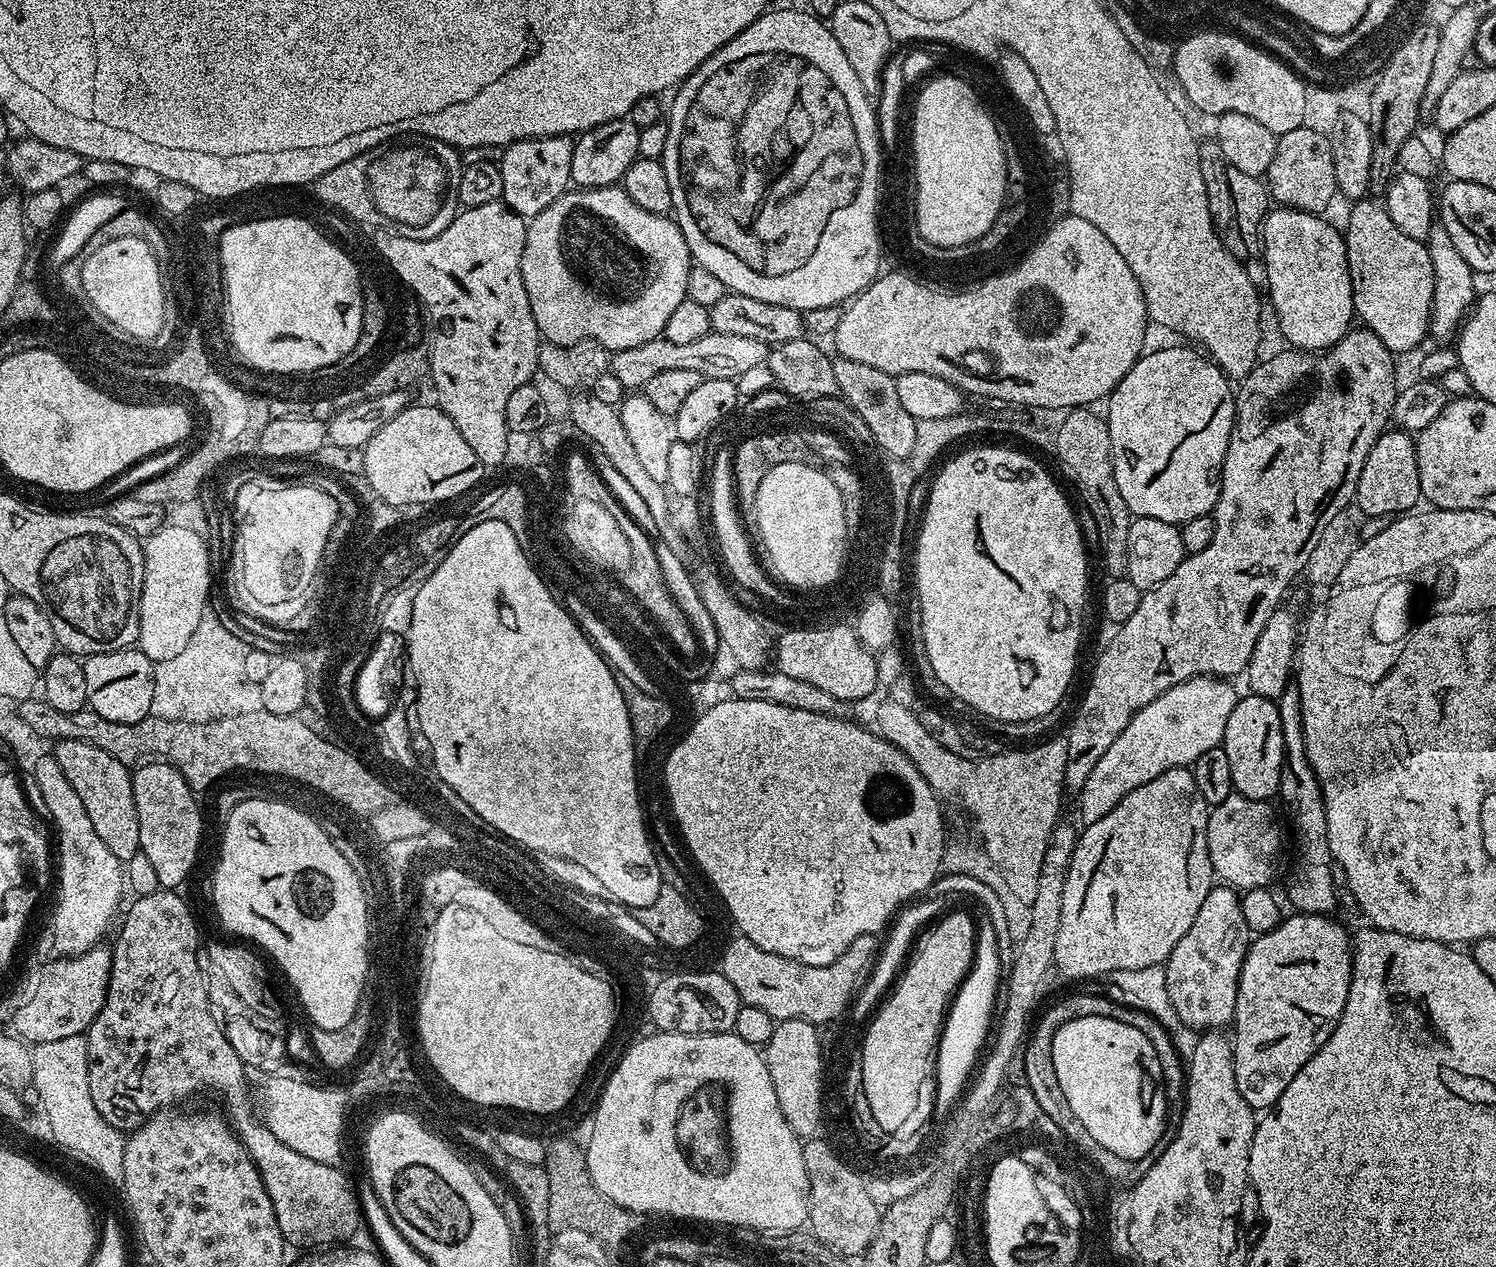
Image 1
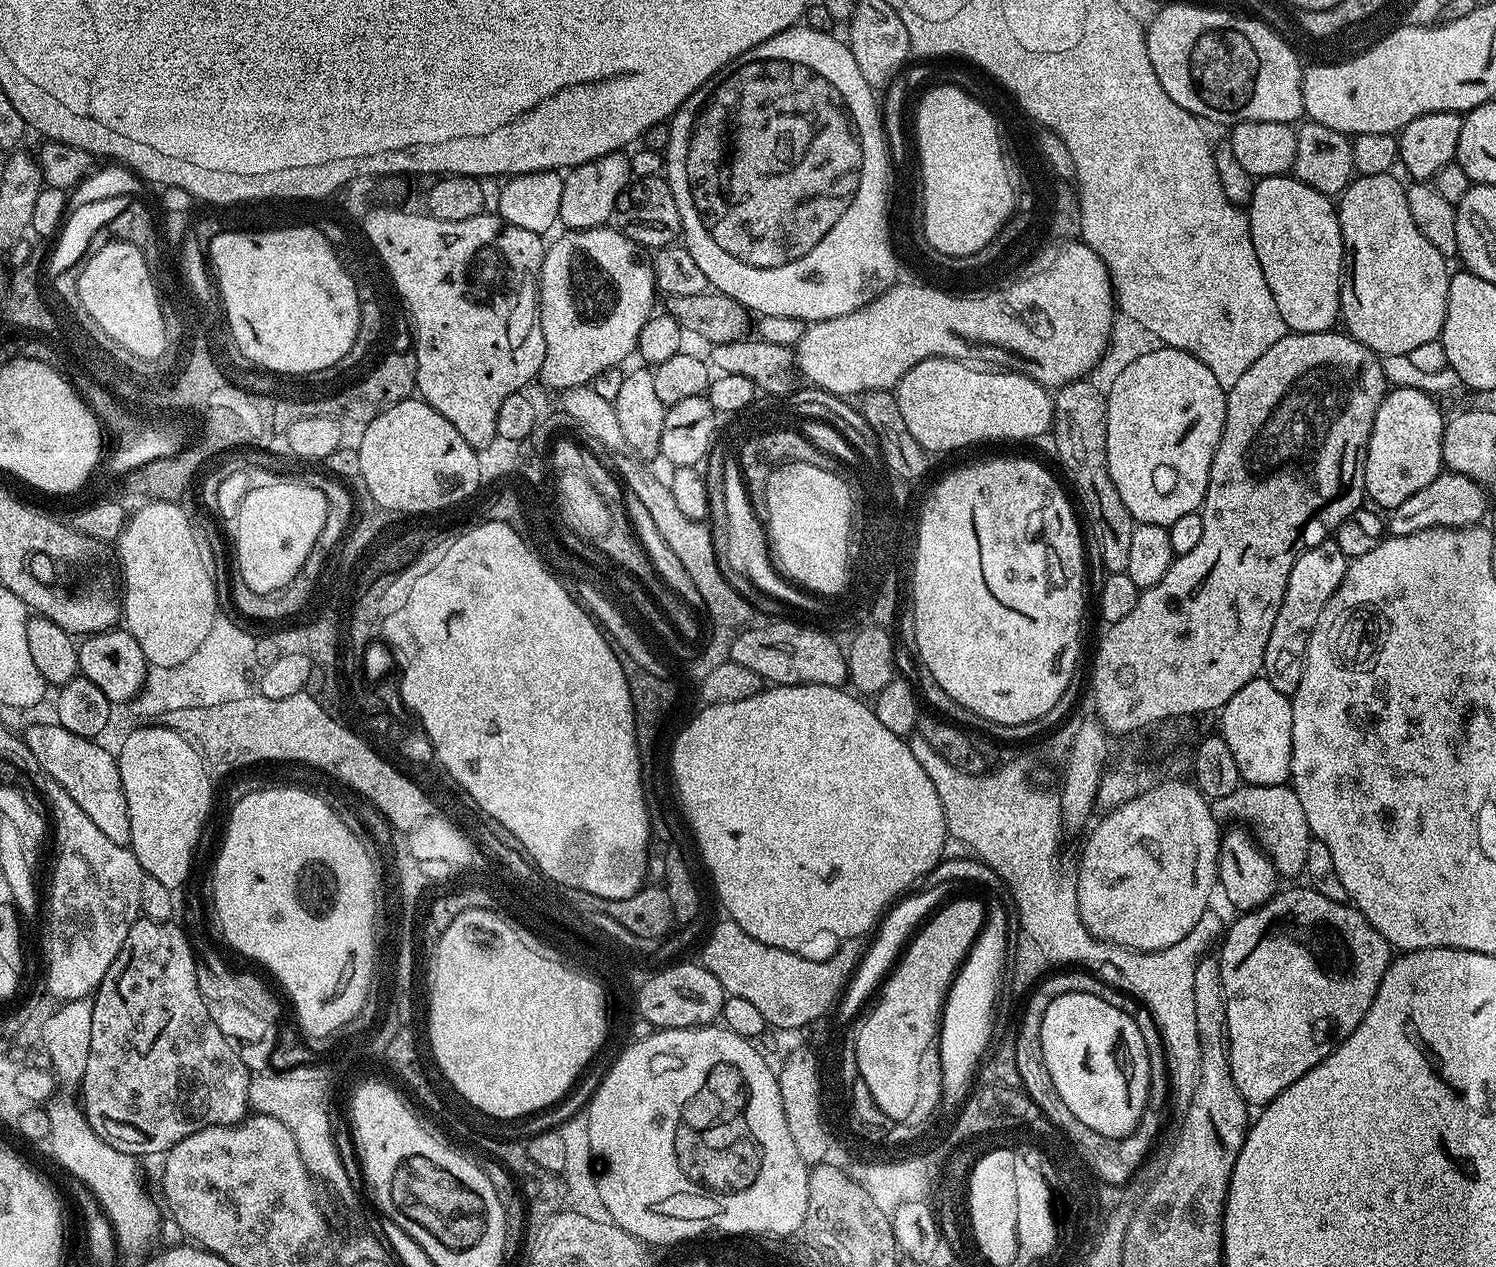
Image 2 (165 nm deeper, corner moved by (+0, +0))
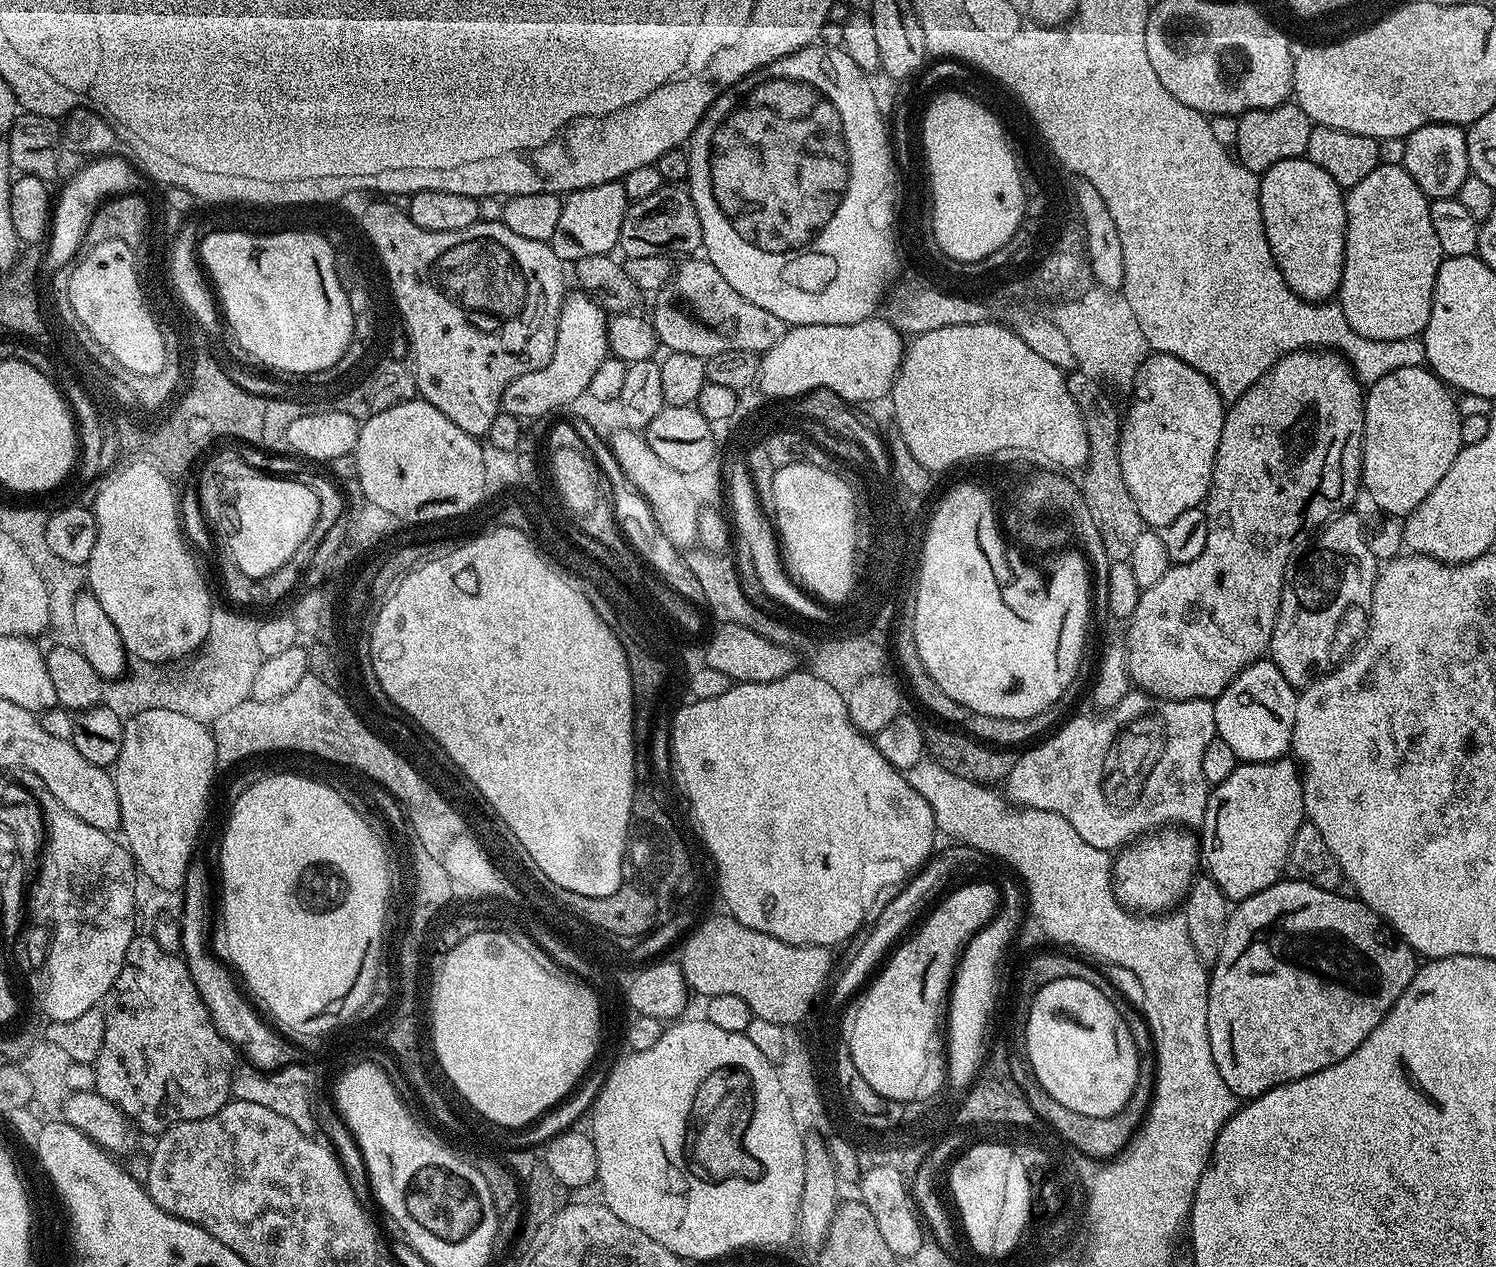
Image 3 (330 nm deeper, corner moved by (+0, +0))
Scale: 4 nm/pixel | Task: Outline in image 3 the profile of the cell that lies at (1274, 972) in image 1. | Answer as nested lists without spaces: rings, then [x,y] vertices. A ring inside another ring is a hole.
[[[1284,878],[1271,884],[1266,890],[1239,901],[1229,911],[1226,938],[1222,938],[1222,950],[1211,965],[1208,978],[1208,1033],[1210,1034],[1210,1054],[1214,1054],[1214,1066],[1218,1066],[1218,1074],[1222,1074],[1222,1082],[1230,1086],[1230,1090],[1236,1097],[1261,1096],[1263,1092],[1268,1092],[1271,1088],[1289,1084],[1298,1078],[1306,1078],[1354,1054],[1354,1050],[1362,1046],[1362,1042],[1382,1022],[1382,1018],[1386,1018],[1386,1014],[1392,1009],[1394,1002],[1398,1002],[1406,986],[1410,986],[1418,967],[1417,953],[1413,952],[1412,947],[1406,941],[1401,940],[1381,920],[1378,913],[1370,910],[1358,898],[1340,895],[1339,891],[1327,892],[1318,886],[1310,886],[1310,882]]]

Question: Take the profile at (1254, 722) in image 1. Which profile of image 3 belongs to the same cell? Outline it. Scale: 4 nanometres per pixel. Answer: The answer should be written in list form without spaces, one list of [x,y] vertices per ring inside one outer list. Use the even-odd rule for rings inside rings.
[[[1271,659],[1256,660],[1248,668],[1243,668],[1226,691],[1216,697],[1216,735],[1230,745],[1237,761],[1253,764],[1279,760],[1292,747],[1297,695],[1297,689],[1282,678],[1282,670],[1278,670]]]

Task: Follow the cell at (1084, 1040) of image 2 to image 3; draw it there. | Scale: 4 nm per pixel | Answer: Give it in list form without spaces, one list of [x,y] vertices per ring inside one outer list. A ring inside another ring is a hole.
[[[1058,978],[1039,988],[1030,1006],[1028,1022],[1023,1033],[1024,1047],[1028,1049],[1030,1066],[1038,1078],[1038,1082],[1042,1082],[1046,1094],[1050,1094],[1050,1098],[1054,1098],[1054,1102],[1062,1102],[1062,1106],[1068,1107],[1072,1112],[1090,1114],[1090,1118],[1110,1118],[1110,1114],[1118,1114],[1118,1110],[1122,1110],[1122,1106],[1126,1106],[1126,1102],[1130,1102],[1130,1094],[1134,1094],[1134,1086],[1138,1082],[1138,1054],[1134,1046],[1134,1038],[1130,1038],[1130,1030],[1126,1026],[1126,1022],[1122,1022],[1118,1010],[1114,1010],[1110,998],[1106,998],[1106,994],[1102,994],[1102,990],[1098,990],[1089,980]]]

